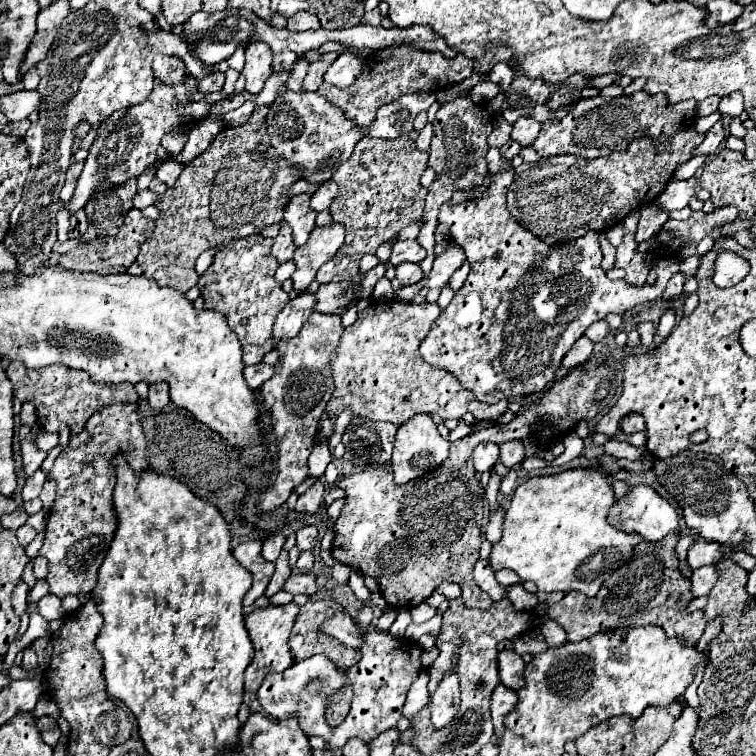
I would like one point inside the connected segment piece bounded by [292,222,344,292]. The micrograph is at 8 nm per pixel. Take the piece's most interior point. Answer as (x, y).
(323, 242)

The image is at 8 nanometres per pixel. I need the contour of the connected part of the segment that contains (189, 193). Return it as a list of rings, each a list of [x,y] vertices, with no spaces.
[[[256,106],[250,120],[242,126],[222,128],[210,146],[190,162],[190,168],[184,168],[176,184],[160,196],[156,208],[164,216],[156,220],[156,228],[140,246],[136,260],[146,278],[156,280],[158,286],[188,292],[197,285],[198,274],[194,267],[196,258],[204,250],[282,222],[290,188],[300,180],[304,170],[288,166],[288,162],[272,150],[264,124],[266,116],[258,109],[269,107]]]

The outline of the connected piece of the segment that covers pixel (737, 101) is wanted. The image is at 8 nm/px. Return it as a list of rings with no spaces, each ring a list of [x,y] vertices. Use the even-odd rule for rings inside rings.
[[[730,94],[730,96],[726,96],[726,98],[722,98],[722,102],[720,102],[720,108],[718,108],[722,114],[726,114],[726,116],[740,116],[742,114],[742,98],[740,98],[740,94]]]

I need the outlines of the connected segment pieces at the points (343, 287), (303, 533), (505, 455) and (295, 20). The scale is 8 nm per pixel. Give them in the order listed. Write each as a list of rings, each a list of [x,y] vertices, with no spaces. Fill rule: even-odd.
[[[380,262],[366,274],[356,274],[354,278],[340,284],[322,284],[316,292],[316,312],[324,314],[344,314],[352,308],[360,298],[370,298],[374,284],[384,278],[386,262]]]
[[[304,526],[296,532],[296,548],[300,552],[314,550],[316,544],[318,544],[318,530],[314,526]]]
[[[512,440],[498,444],[500,446],[500,462],[506,468],[514,468],[524,460],[524,446],[521,440]]]
[[[298,12],[294,14],[292,18],[288,18],[288,26],[286,26],[290,32],[304,32],[304,30],[318,30],[322,28],[320,26],[320,20],[308,12]]]

